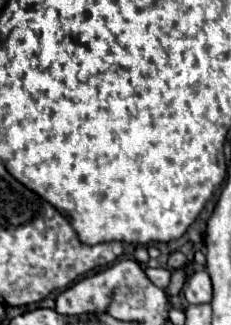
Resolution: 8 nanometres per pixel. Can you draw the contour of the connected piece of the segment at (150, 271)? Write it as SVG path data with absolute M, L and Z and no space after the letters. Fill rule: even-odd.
M146 268L146 276L158 286L158 288L168 288L168 284L170 284L170 276L172 276L172 272L170 270L166 270L166 268Z

